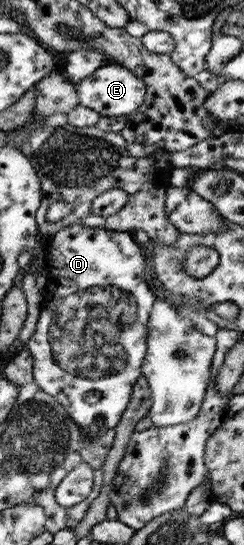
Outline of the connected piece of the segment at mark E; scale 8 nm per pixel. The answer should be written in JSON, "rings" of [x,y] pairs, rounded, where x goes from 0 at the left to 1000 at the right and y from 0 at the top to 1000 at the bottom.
{"rings":[[[430,116],[389,134],[307,154],[328,193],[377,198],[418,213],[496,213],[553,207],[590,191],[602,154],[561,143],[525,123],[475,116]]]}

